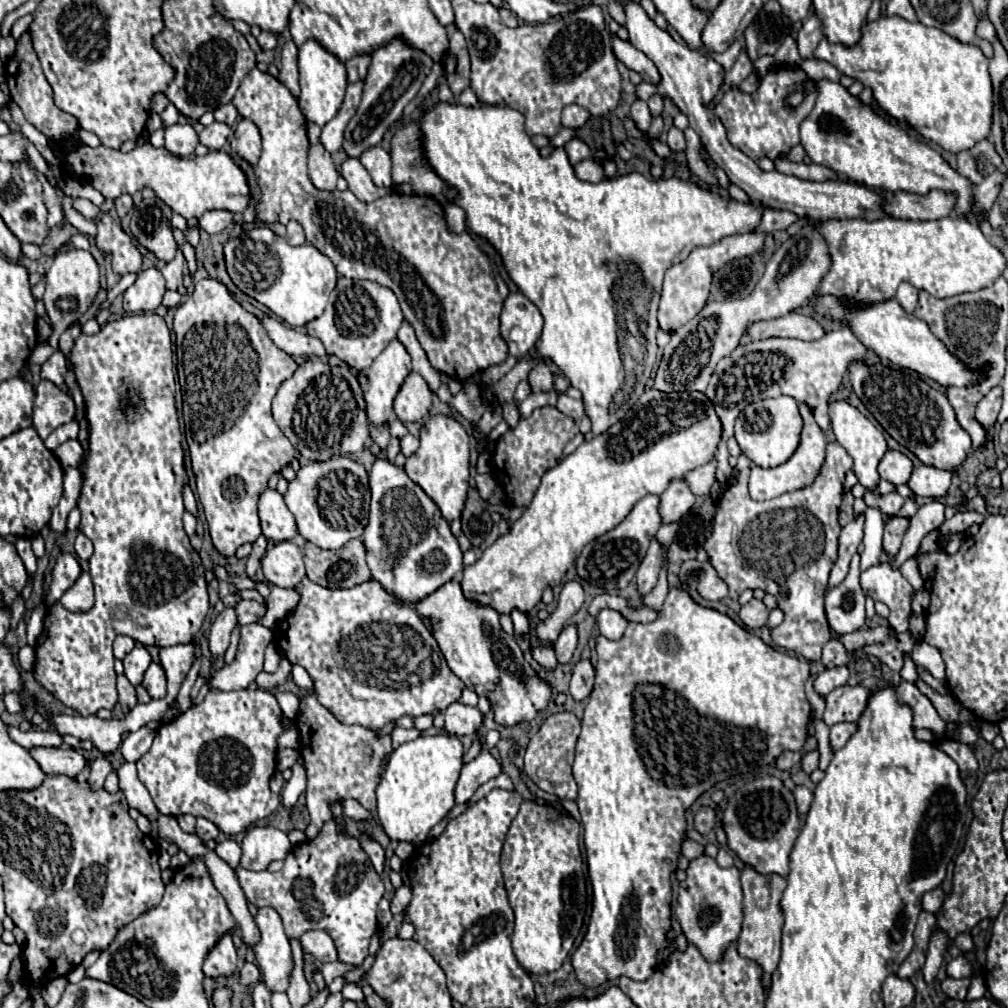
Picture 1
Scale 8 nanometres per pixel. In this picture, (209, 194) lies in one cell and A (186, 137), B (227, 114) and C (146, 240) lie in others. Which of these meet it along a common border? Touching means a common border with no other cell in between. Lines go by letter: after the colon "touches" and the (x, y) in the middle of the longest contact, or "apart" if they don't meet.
A: touches (177, 154)
B: apart
C: touches (160, 201)

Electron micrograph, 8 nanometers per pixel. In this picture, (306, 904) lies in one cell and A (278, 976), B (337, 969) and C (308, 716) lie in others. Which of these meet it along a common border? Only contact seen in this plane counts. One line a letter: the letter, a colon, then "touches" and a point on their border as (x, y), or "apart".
A: touches (279, 916)
B: touches (346, 963)
C: touches (321, 829)

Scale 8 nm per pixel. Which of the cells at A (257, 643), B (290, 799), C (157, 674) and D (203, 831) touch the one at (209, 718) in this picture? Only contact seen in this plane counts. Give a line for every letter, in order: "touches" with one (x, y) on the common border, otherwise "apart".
A: touches (230, 690)
B: touches (280, 798)
C: apart
D: touches (211, 822)

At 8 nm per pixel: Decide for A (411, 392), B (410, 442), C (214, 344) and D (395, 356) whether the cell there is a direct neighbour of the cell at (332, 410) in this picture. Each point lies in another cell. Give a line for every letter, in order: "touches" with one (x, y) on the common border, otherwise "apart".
A: apart
B: apart
C: touches (273, 417)
D: touches (366, 410)

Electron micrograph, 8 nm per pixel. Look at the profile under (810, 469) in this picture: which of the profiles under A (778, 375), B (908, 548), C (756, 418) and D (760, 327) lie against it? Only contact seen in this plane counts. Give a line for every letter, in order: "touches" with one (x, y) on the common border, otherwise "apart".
A: touches (818, 426)
B: apart
C: touches (788, 458)
D: apart

